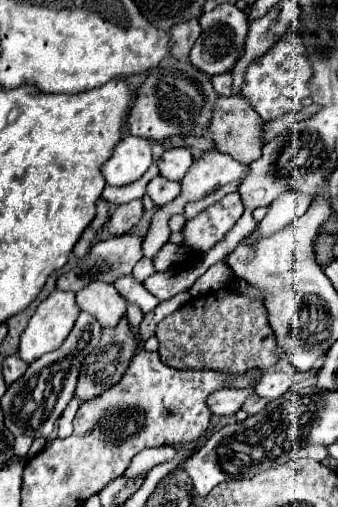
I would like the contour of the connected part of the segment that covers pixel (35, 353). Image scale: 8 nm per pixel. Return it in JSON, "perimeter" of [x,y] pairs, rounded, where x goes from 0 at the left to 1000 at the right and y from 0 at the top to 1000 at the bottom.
{"perimeter":[[[157,574],[86,629],[50,700],[74,716],[98,716],[139,692],[157,692],[186,677],[186,669],[198,669],[228,621],[234,606],[222,598],[222,578]]]}

